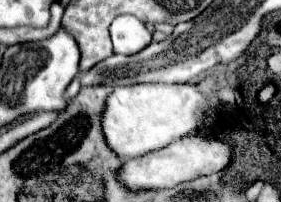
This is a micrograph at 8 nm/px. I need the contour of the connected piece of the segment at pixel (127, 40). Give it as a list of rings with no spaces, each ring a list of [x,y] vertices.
[[[117,16],[111,24],[113,48],[119,54],[137,54],[151,44],[151,32],[135,16]]]

